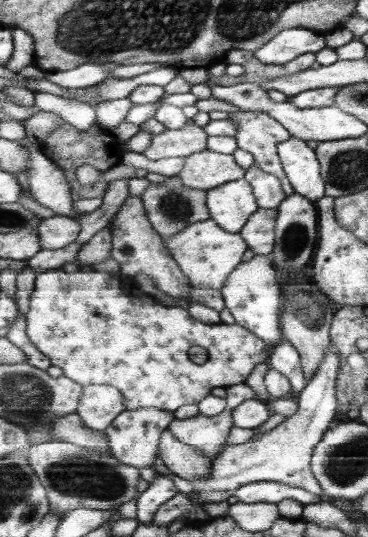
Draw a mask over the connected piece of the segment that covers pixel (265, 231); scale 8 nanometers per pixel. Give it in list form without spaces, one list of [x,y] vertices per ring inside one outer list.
[[[259,209],[244,225],[240,233],[249,244],[253,255],[272,254],[277,215],[275,209]]]

